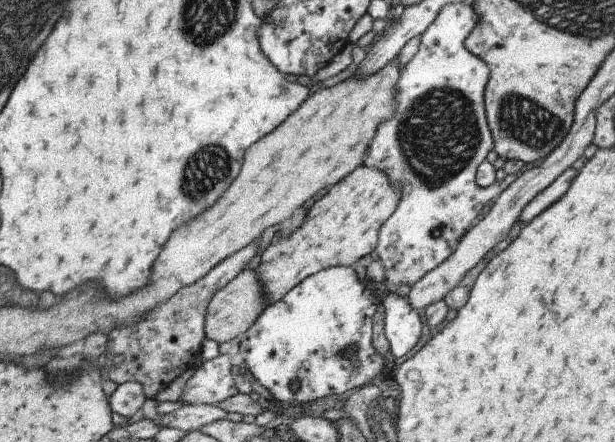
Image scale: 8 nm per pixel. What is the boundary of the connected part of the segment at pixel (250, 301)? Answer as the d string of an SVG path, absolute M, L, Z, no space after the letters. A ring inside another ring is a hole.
M243 270L229 285L217 292L209 302L206 313L206 337L217 344L241 338L266 308L264 284L254 270Z

